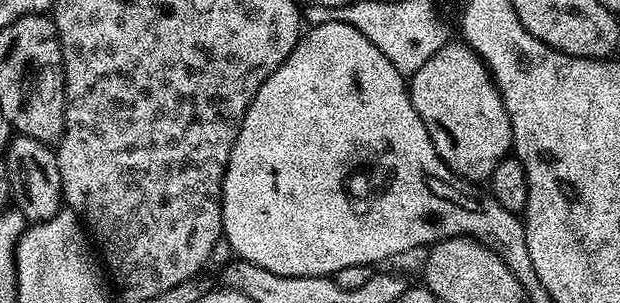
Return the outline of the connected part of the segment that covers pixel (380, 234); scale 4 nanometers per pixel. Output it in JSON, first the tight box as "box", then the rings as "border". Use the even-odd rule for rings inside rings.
{"box":[222,21,529,278],"border":[[[330,21],[309,27],[301,35],[294,50],[284,61],[262,82],[262,86],[254,94],[250,106],[240,123],[240,133],[234,142],[234,150],[230,154],[228,169],[224,175],[224,193],[222,194],[222,222],[224,223],[223,239],[237,253],[239,259],[254,262],[254,266],[262,266],[262,270],[270,270],[283,276],[327,276],[335,277],[338,270],[346,270],[346,266],[362,266],[363,264],[379,265],[379,260],[388,260],[391,256],[400,256],[403,252],[421,250],[436,244],[439,240],[449,240],[455,236],[471,236],[482,246],[489,248],[506,266],[511,268],[515,276],[524,278],[529,275],[528,247],[526,246],[526,230],[523,219],[517,213],[506,210],[506,206],[498,206],[492,193],[487,190],[479,192],[475,183],[463,180],[456,172],[452,172],[442,162],[438,150],[434,150],[434,142],[430,142],[430,134],[418,118],[418,110],[414,110],[412,93],[406,83],[406,77],[395,69],[394,63],[382,54],[382,50],[365,34],[354,26],[342,21]]]}

